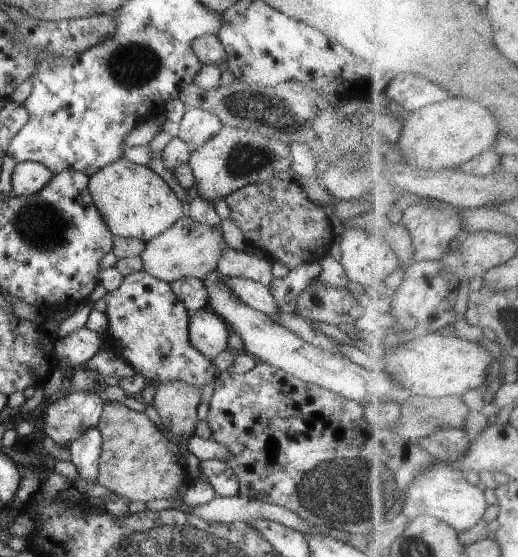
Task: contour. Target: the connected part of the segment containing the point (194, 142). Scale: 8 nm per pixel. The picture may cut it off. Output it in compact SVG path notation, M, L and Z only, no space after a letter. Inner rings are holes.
M188 107L180 123L178 137L191 153L223 127L223 122L208 111Z

